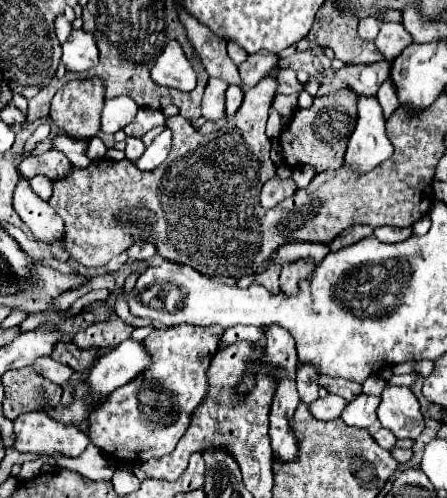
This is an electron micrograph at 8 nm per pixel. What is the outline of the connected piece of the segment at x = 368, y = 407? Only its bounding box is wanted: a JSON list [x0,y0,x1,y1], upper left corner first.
[341,396,379,428]

